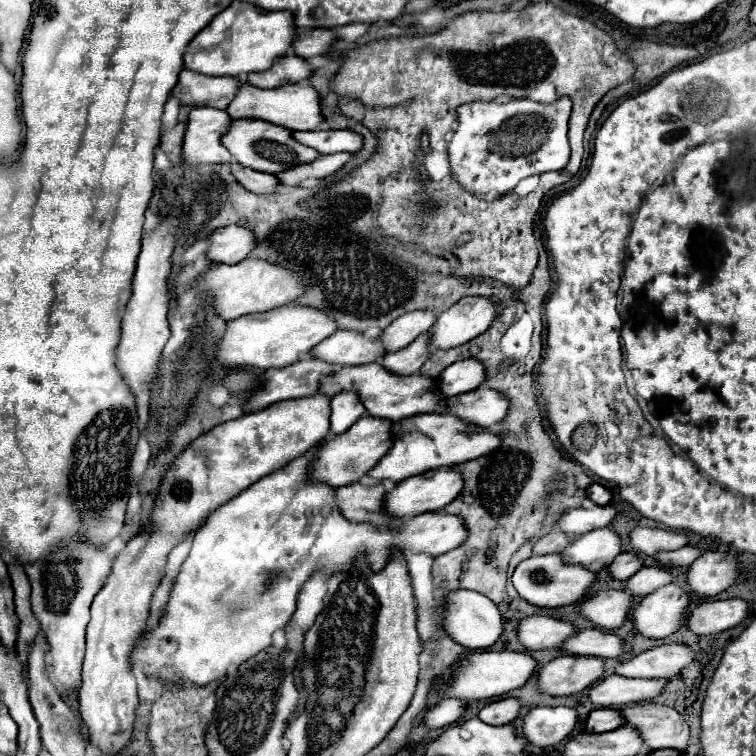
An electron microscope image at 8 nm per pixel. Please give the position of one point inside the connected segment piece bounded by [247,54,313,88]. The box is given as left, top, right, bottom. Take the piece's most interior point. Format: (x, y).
(291, 68)

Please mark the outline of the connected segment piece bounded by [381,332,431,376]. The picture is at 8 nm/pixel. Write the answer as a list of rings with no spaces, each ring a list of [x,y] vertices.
[[[431,332],[417,336],[409,346],[397,350],[397,352],[389,352],[385,354],[385,358],[381,360],[383,368],[391,374],[399,374],[399,376],[411,376],[415,372],[419,372],[419,368],[423,366],[423,362],[429,358],[429,338]]]

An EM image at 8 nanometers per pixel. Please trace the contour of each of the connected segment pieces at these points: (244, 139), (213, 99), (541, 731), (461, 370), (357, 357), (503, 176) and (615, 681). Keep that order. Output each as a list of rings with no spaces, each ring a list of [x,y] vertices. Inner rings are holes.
[[[231,120],[229,130],[225,132],[225,136],[221,136],[221,144],[231,152],[231,156],[239,164],[259,170],[259,172],[267,172],[267,174],[277,174],[277,172],[283,172],[293,166],[307,164],[319,158],[319,154],[313,148],[307,148],[295,142],[287,128],[265,124],[263,120]]]
[[[183,70],[181,80],[173,88],[173,96],[185,106],[211,106],[225,110],[237,94],[239,80],[221,76],[205,76],[193,70]]]
[[[567,706],[533,708],[523,718],[523,736],[535,746],[555,746],[567,738],[577,724],[577,712]]]
[[[459,360],[457,364],[451,364],[449,368],[445,368],[445,372],[441,372],[439,380],[437,380],[437,390],[441,398],[451,398],[469,390],[479,388],[485,382],[485,366],[475,360]]]
[[[337,330],[333,336],[325,338],[309,356],[313,358],[329,358],[329,364],[339,366],[357,366],[357,364],[369,364],[381,358],[385,348],[381,346],[379,338],[367,338],[359,332],[349,330]]]
[[[567,96],[557,98],[553,104],[539,104],[525,98],[505,104],[469,102],[459,106],[457,128],[447,146],[453,178],[471,194],[503,196],[527,176],[563,170],[571,154],[567,142],[569,116],[571,100]]]
[[[611,674],[589,690],[589,700],[603,708],[623,708],[625,704],[653,700],[665,688],[665,682],[667,680],[623,678],[619,674]]]

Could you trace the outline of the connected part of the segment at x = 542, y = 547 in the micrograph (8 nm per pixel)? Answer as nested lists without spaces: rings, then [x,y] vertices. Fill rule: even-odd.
[[[551,530],[549,534],[545,534],[543,538],[539,538],[533,544],[533,554],[537,554],[537,556],[539,554],[561,554],[569,542],[571,540],[567,538],[567,534],[559,532],[559,530]]]

